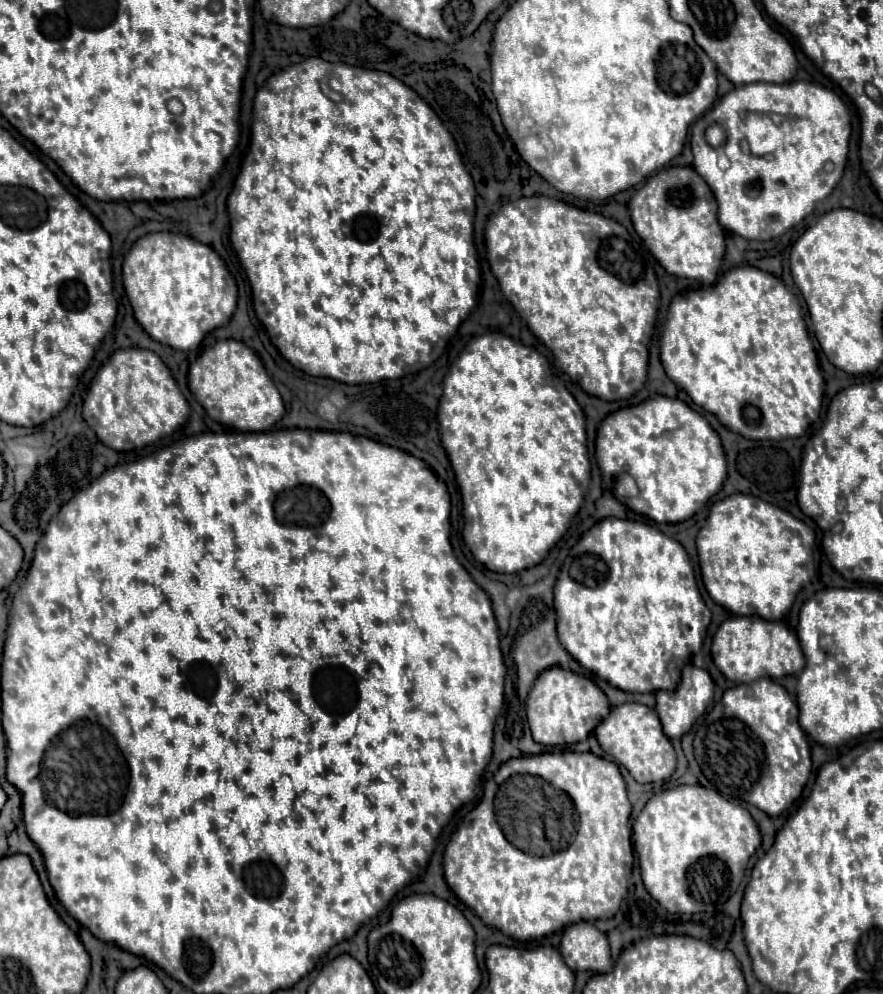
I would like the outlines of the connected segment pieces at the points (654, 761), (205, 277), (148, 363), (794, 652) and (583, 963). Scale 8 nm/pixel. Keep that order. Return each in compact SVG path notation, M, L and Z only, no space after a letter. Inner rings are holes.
M627 702L617 708L611 708L611 714L595 728L595 736L601 748L611 754L619 764L623 764L629 774L645 784L645 782L659 782L669 778L675 772L677 754L669 738L661 730L659 716L653 708L637 702Z
M153 232L139 238L123 260L123 286L145 332L175 350L193 350L203 336L227 324L237 306L237 286L217 252L187 234Z
M143 348L117 350L93 378L83 402L83 418L99 440L119 452L143 448L169 436L187 422L189 406L169 368L157 354Z
M759 616L727 618L713 636L711 656L717 668L737 684L753 682L765 674L769 678L799 674L805 666L805 658L797 636L783 622L769 622Z
M577 922L565 928L561 956L571 970L611 972L613 966L607 936L591 922Z

